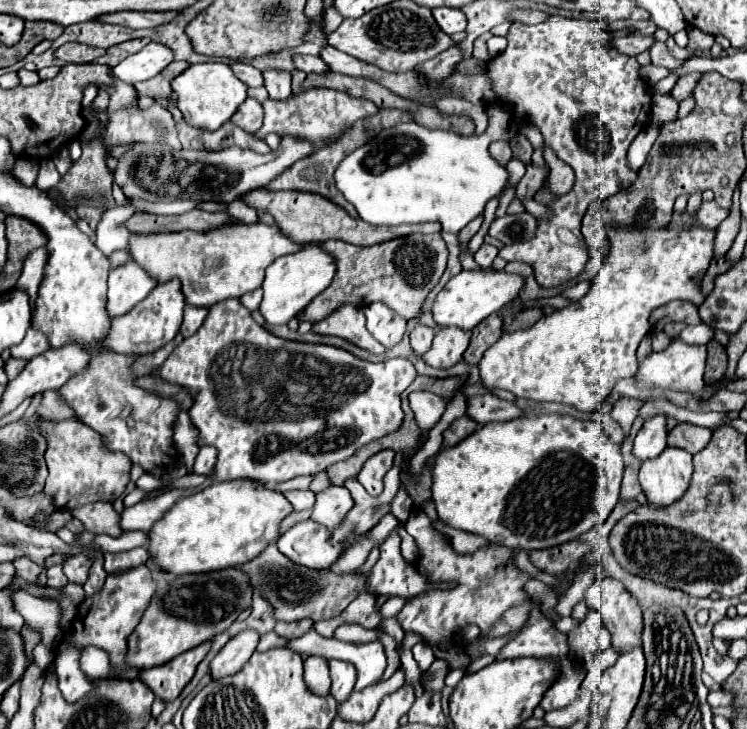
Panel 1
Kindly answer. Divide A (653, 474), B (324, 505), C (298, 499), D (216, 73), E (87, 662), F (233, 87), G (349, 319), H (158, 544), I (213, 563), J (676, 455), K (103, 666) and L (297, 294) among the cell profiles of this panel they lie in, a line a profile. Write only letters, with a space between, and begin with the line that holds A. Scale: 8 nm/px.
A J
B
C
D F
E K
G
H I
L

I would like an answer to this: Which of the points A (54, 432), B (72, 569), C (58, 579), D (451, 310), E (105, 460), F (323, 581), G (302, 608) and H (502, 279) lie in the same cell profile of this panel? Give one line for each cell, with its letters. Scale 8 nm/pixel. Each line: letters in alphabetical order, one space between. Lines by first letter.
A E
B
C
D H
F G

